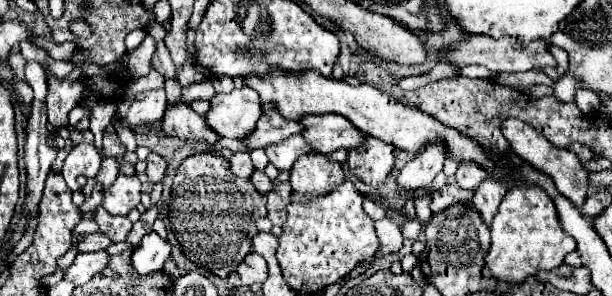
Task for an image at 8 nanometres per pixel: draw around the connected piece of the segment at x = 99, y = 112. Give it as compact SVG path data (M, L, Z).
M100 101L91 109L89 130L94 134L93 144L99 151L102 159L105 157L102 153L103 133L106 127L111 124L110 121L116 112L117 103L114 103L114 101Z

